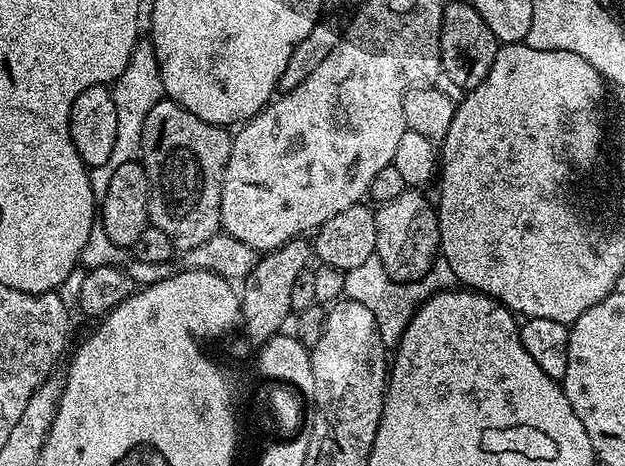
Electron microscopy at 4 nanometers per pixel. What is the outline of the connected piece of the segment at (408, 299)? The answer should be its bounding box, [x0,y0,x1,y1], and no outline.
[345,255,457,350]

